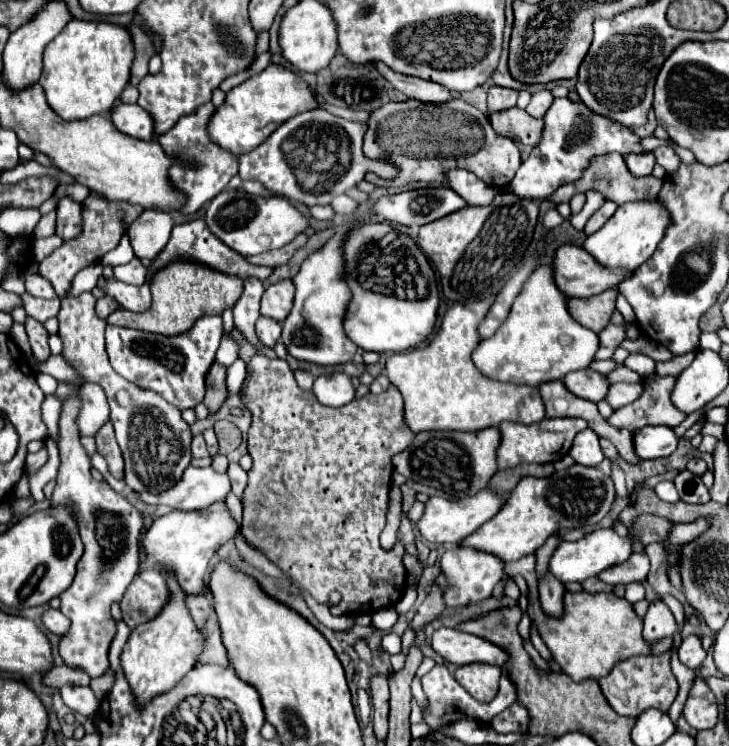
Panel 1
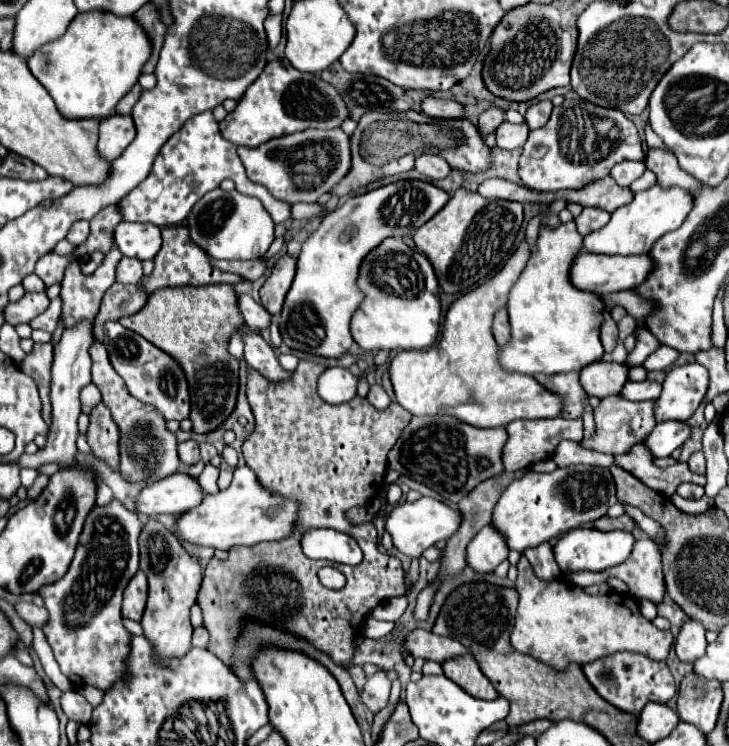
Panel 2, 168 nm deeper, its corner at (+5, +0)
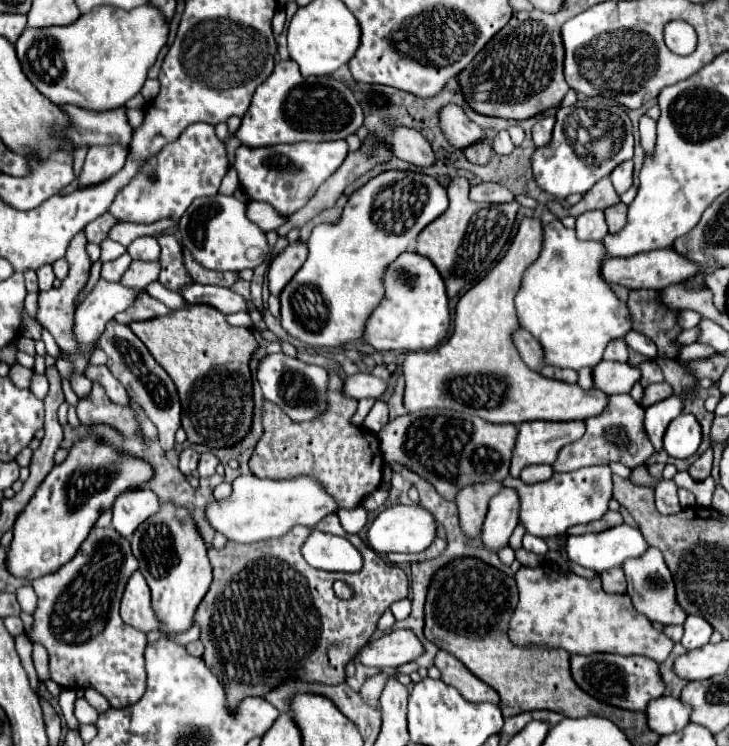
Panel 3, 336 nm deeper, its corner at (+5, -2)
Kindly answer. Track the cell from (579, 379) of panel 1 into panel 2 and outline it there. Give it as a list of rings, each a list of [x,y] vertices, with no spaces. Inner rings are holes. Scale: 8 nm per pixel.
[[[595,361],[579,371],[581,385],[591,397],[609,397],[619,395],[623,385],[627,383],[627,365],[609,363],[609,361]]]

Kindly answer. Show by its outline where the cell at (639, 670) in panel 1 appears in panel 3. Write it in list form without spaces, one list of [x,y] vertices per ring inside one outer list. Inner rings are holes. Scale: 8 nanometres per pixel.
[[[617,653],[573,655],[571,675],[575,683],[591,697],[627,711],[645,711],[651,699],[657,699],[665,693],[665,683],[661,679],[659,665],[643,655],[617,655]]]

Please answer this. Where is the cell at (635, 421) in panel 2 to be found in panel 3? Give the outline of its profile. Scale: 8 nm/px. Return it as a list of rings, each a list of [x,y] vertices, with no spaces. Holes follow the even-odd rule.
[[[609,395],[605,411],[585,421],[587,423],[585,435],[579,441],[573,441],[559,451],[553,469],[557,473],[563,473],[589,465],[607,465],[611,461],[621,461],[627,467],[637,467],[645,463],[655,453],[655,447],[645,433],[643,419],[645,419],[645,409],[631,395]]]

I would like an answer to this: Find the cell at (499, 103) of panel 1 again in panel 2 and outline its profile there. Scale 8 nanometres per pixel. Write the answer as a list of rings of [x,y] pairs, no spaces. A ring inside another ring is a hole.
[[[497,107],[487,109],[485,113],[481,113],[481,117],[477,121],[477,127],[479,127],[481,137],[485,139],[487,135],[491,135],[503,121],[505,121],[505,113],[501,109],[497,109]]]

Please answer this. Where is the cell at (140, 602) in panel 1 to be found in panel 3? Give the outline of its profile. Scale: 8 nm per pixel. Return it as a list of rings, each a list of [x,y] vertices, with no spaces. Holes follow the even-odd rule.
[[[135,571],[127,583],[127,589],[123,593],[123,599],[121,599],[121,619],[147,633],[147,631],[153,631],[157,629],[157,619],[155,619],[155,613],[151,611],[151,597],[149,597],[149,587],[143,579],[143,575],[139,571]]]

